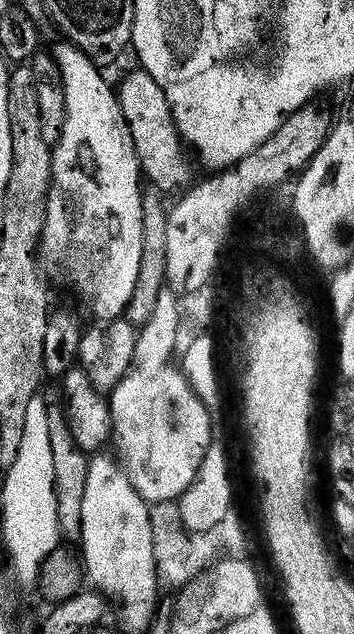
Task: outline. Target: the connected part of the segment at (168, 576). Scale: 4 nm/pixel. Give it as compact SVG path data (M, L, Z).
M158 501L149 505L149 523L152 527L153 562L161 591L174 592L181 589L200 572L214 566L222 557L249 559L246 536L233 507L224 512L223 519L212 528L188 531L182 525L177 501Z

